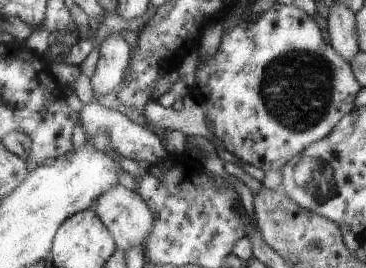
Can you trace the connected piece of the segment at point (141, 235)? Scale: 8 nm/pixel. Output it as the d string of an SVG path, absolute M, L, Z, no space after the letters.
M120 184L106 192L106 195L102 195L94 209L114 234L119 248L127 251L136 248L136 246L149 244L157 224L157 217L149 202L144 200L137 191L130 190L124 184Z

